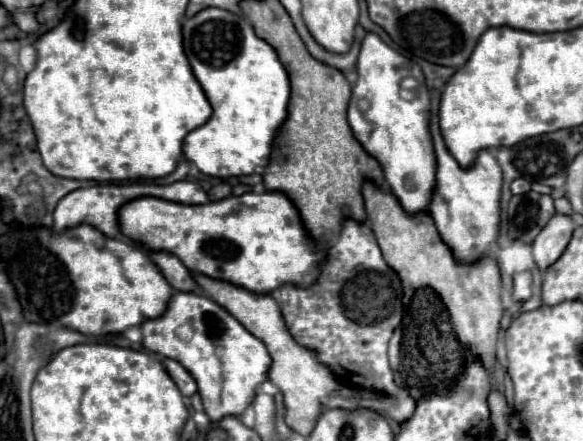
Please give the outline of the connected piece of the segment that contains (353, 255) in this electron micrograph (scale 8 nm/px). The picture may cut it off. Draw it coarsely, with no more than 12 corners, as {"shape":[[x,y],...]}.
{"shape":[[342,223],[312,287],[272,291],[344,385],[398,397],[400,277]]}

